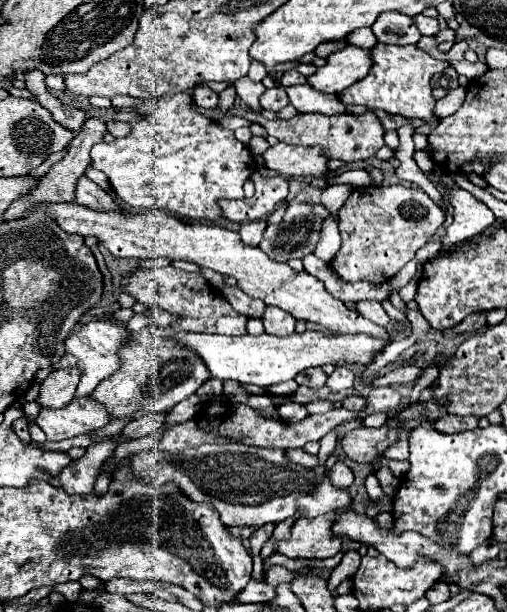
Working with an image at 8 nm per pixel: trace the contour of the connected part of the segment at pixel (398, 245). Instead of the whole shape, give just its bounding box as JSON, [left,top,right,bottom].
[332,186,446,284]

